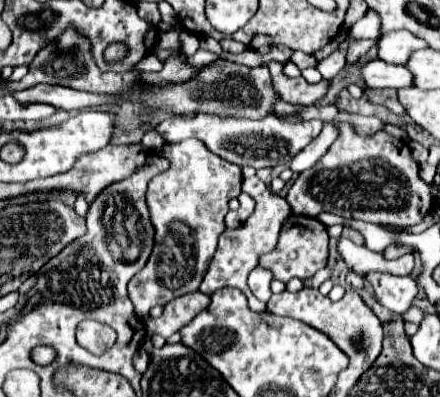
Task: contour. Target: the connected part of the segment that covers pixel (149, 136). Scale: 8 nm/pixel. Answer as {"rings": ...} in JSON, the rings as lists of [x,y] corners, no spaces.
{"rings":[[[149,129],[145,135],[143,135],[143,141],[141,141],[147,149],[151,149],[151,151],[155,151],[155,149],[159,149],[159,147],[163,147],[165,143],[163,143],[163,139],[157,135],[157,131],[155,129]]]}

